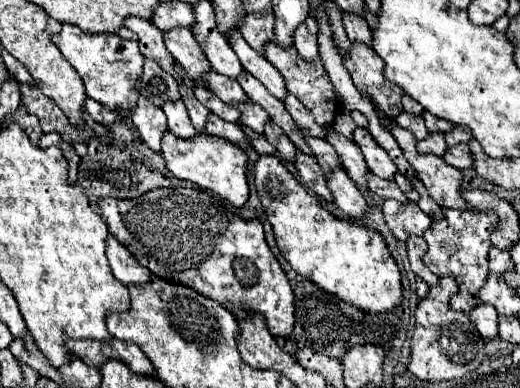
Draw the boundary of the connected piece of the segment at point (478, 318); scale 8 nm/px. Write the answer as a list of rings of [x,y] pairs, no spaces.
[[[482,304],[472,308],[472,312],[468,314],[472,324],[476,326],[476,330],[482,334],[482,338],[496,338],[498,336],[498,312],[496,308]]]

